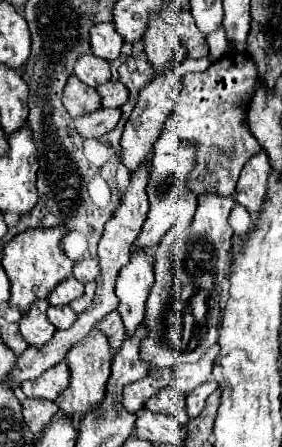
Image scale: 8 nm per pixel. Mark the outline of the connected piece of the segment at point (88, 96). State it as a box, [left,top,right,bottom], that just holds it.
[62,76,100,118]

